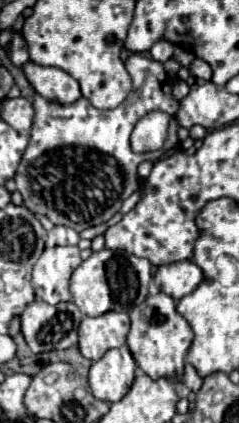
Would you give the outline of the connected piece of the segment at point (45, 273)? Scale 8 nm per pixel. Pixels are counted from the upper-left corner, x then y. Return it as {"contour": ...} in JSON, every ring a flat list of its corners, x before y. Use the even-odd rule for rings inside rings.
{"contour":[[51,247,45,249,33,267,33,289,37,299,49,305,71,301,69,279,81,265,79,247]]}

